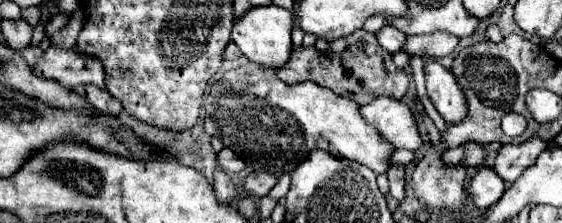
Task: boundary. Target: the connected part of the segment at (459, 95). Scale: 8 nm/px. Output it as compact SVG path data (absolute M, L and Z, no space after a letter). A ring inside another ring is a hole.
M425 60L425 84L427 96L447 124L463 120L463 114L467 116L467 102L457 80L439 62Z

